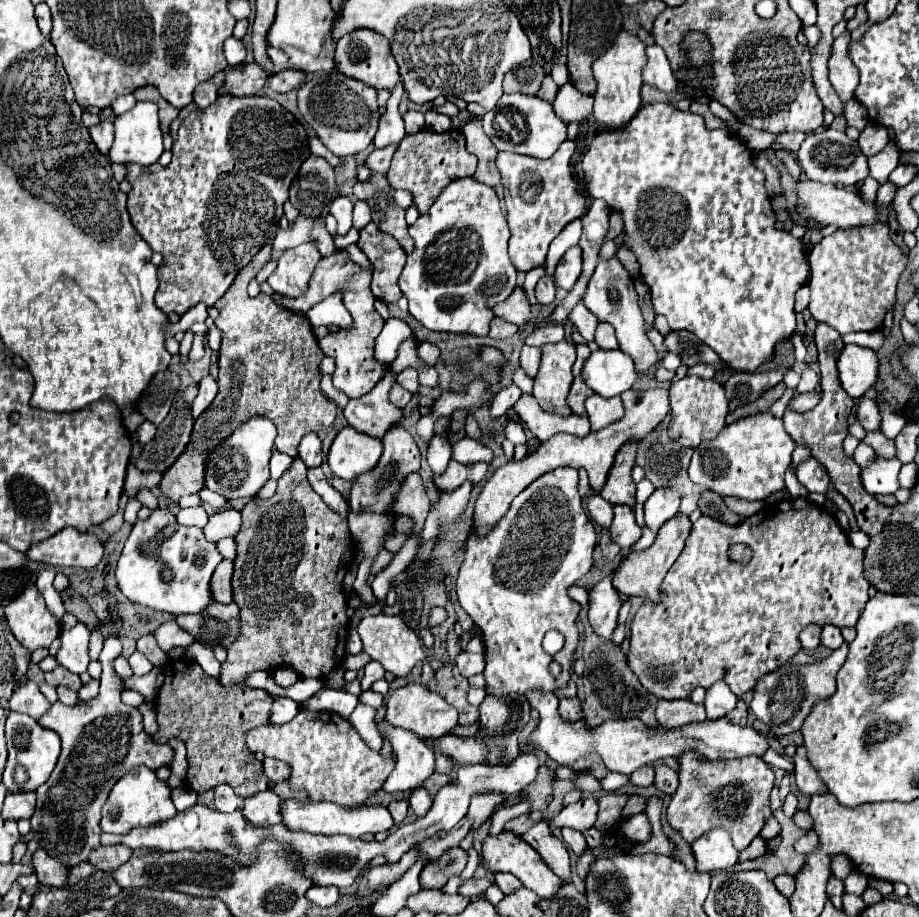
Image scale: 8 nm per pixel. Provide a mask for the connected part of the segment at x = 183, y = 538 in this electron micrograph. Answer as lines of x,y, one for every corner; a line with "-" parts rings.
164,506
156,508
150,518
134,524
118,558
116,582
124,596
136,604
170,612
172,616
196,614
196,610
204,610
212,602
208,582
220,562
222,556
216,544
208,542
200,528
180,524
174,510

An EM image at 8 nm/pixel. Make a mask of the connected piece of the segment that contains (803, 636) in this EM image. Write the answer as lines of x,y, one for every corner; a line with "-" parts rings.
806,626
800,632
800,646
806,650
814,650
820,646
820,626

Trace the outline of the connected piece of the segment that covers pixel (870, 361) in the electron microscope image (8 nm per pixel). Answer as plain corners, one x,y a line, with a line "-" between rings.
846,344
836,360
842,388
856,400
878,380
878,358
874,350

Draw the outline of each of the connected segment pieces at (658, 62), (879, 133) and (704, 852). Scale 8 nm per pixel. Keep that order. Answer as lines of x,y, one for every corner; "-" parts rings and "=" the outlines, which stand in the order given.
658,44
646,46
646,58
648,58
648,62
642,70
644,82
654,84
656,88
660,88
664,92
676,92
678,82
676,82
672,70
670,70
670,62
666,58
664,48
658,46
=
872,122
862,130
860,138
858,138
858,144
860,144
860,150
864,156
876,156
886,144
888,144
888,132
884,126
874,126
=
712,828
692,842
698,872
718,872
732,868
738,862
738,850
732,846
730,834
724,828

